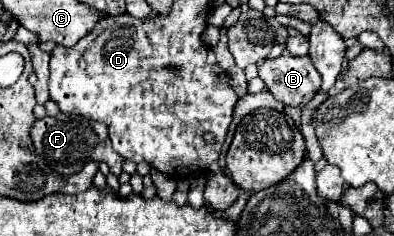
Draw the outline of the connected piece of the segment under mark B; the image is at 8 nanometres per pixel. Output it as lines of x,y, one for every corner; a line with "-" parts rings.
287,50
275,60
259,64
265,88
287,106
305,106
321,88
321,76
309,56
293,56

